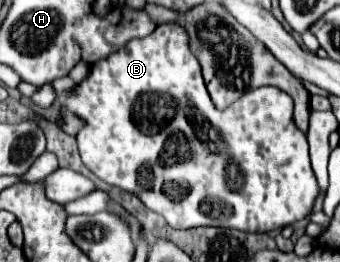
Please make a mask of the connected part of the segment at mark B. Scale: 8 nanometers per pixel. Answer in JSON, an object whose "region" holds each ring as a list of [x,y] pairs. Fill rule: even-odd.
{"region":[[[174,22],[160,24],[152,34],[148,34],[144,38],[134,38],[132,42],[128,42],[126,46],[116,50],[108,58],[102,58],[100,62],[90,64],[88,76],[80,84],[76,84],[76,88],[62,102],[62,106],[70,114],[74,114],[76,118],[80,118],[84,122],[84,126],[76,134],[76,140],[78,140],[78,150],[80,150],[80,156],[82,156],[82,162],[86,164],[86,168],[92,170],[100,180],[104,180],[112,186],[118,186],[124,192],[130,192],[136,198],[140,198],[140,202],[148,210],[164,216],[168,226],[172,226],[172,228],[218,226],[218,228],[236,228],[236,230],[244,230],[244,232],[270,232],[270,230],[294,224],[312,212],[314,200],[318,196],[318,184],[316,184],[316,178],[314,178],[314,172],[310,166],[306,136],[296,128],[294,118],[292,118],[292,98],[278,88],[266,86],[266,88],[256,88],[256,90],[250,90],[248,94],[242,94],[226,110],[216,110],[208,96],[208,90],[204,86],[200,62],[196,62],[196,56],[192,54],[190,46],[188,46],[188,32],[182,30]],[[166,112],[172,112],[170,120],[168,120]]]}

